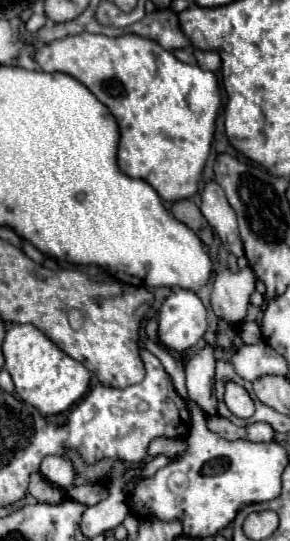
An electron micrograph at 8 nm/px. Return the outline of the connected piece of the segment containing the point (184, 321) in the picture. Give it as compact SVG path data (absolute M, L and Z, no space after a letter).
M174 290L158 312L158 338L166 350L188 352L206 332L206 308L192 290Z

